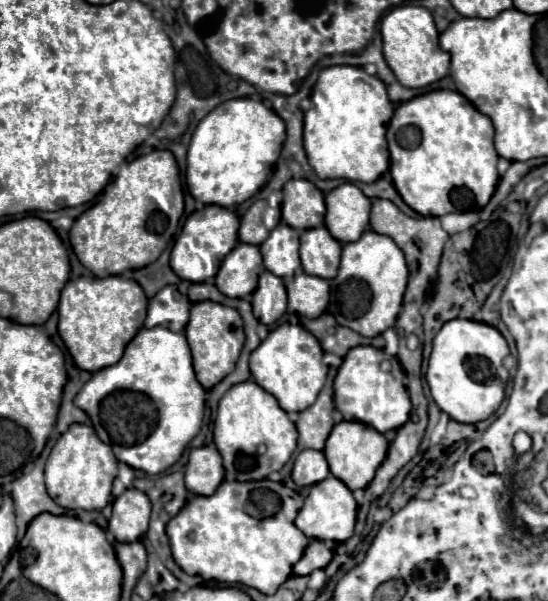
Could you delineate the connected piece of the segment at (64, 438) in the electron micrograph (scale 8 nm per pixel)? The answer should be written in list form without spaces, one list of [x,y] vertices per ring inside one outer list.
[[[74,423],[60,435],[46,461],[46,489],[48,495],[64,509],[104,509],[112,499],[112,481],[118,473],[118,464],[112,449],[98,439],[90,425]]]

